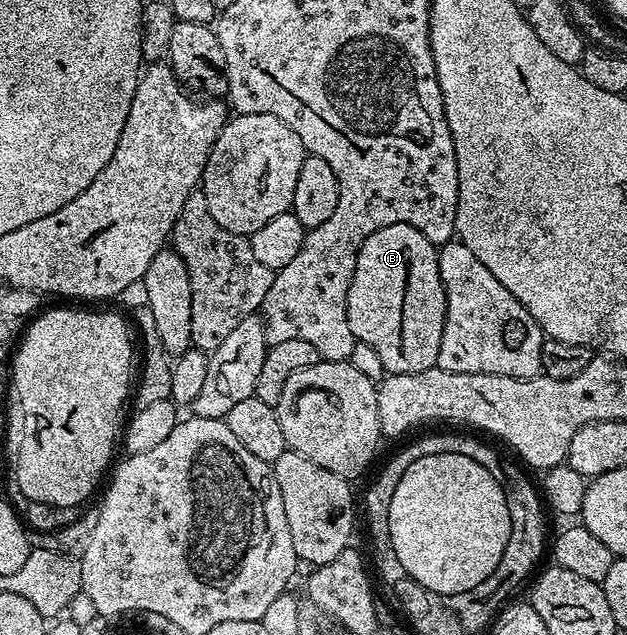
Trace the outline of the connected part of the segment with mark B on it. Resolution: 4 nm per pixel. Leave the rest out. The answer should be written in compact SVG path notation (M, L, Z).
M388 224L369 234L356 256L346 311L354 341L368 344L380 356L386 374L435 369L446 315L438 247L408 224Z

